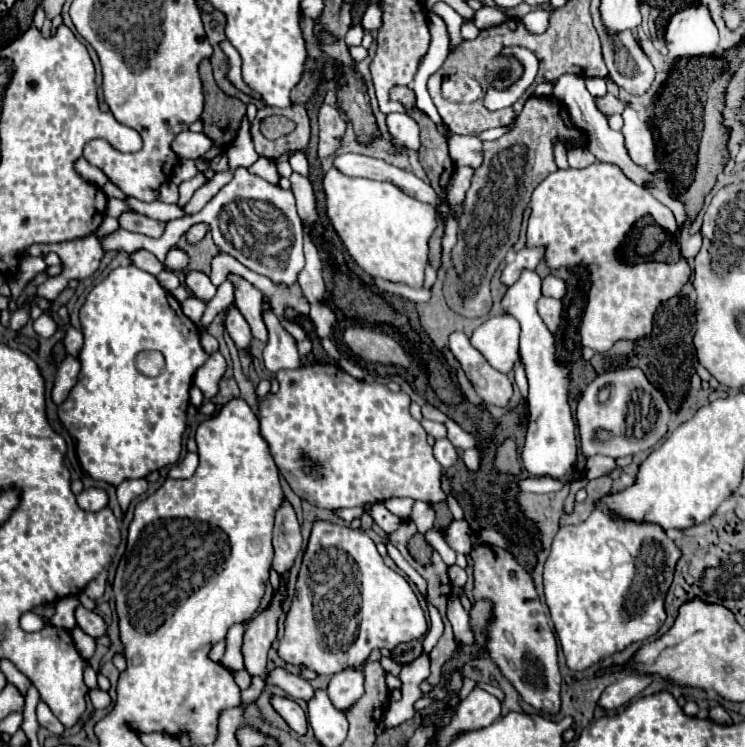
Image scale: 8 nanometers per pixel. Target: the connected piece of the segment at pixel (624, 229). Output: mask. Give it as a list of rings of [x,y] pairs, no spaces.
[[[594,162],[592,166],[582,170],[556,170],[534,190],[530,210],[532,214],[528,220],[528,246],[546,246],[546,262],[552,270],[558,270],[560,266],[584,264],[590,272],[592,290],[588,294],[588,304],[582,316],[580,336],[582,344],[592,348],[594,352],[608,352],[618,340],[638,340],[642,336],[648,336],[652,332],[656,308],[668,298],[676,296],[690,280],[692,268],[684,258],[680,258],[676,264],[646,262],[638,266],[626,266],[624,262],[620,262],[618,248],[636,220],[640,220],[644,214],[652,214],[655,222],[669,233],[676,231],[676,220],[670,208],[658,202],[646,188],[628,180],[614,164]]]

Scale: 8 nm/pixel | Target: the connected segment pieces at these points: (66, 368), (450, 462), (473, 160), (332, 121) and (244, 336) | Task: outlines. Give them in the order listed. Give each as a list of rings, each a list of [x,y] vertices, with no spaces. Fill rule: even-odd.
[[[66,356],[56,372],[56,382],[52,390],[52,400],[56,404],[62,404],[68,398],[70,390],[78,382],[78,374],[80,374],[80,360],[74,356]]]
[[[446,438],[436,440],[436,444],[434,444],[434,456],[436,456],[436,460],[438,460],[444,468],[454,466],[454,464],[456,464],[456,460],[458,460],[456,448],[454,448],[454,446],[452,446],[452,442],[450,442],[450,440],[446,440]]]
[[[452,134],[448,144],[450,158],[456,162],[456,166],[470,166],[476,170],[482,164],[482,142],[478,136]]]
[[[324,104],[320,108],[320,114],[318,114],[318,124],[320,124],[318,156],[326,158],[332,152],[336,152],[336,148],[340,146],[340,140],[342,140],[347,129],[347,122],[334,108]]]
[[[230,306],[228,308],[228,316],[226,316],[226,330],[228,334],[232,336],[234,344],[238,348],[246,348],[252,340],[252,332],[250,332],[250,326],[248,322],[244,320],[244,316],[238,312],[236,306]]]

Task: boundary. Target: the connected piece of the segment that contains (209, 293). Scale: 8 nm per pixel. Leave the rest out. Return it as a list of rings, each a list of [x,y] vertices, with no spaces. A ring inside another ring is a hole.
[[[192,270],[186,274],[186,288],[200,300],[212,300],[216,294],[216,286],[212,286],[209,277],[202,271]]]

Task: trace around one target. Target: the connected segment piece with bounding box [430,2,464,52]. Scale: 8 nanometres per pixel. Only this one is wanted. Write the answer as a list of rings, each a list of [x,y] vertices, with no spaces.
[[[436,2],[432,8],[430,8],[436,16],[440,16],[448,28],[448,36],[450,36],[450,52],[454,52],[460,44],[462,44],[462,36],[460,36],[460,26],[464,24],[464,18],[454,10],[450,8],[448,4],[444,2]]]

